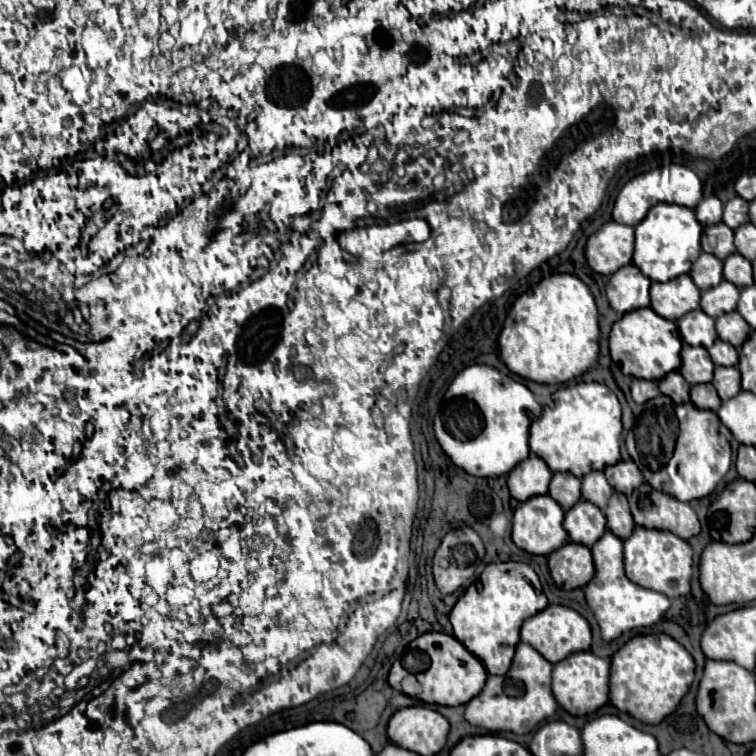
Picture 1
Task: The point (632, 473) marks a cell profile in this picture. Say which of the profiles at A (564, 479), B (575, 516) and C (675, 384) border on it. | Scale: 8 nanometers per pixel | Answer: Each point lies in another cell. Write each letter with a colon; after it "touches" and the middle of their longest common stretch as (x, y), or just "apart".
A: apart
B: apart
C: apart

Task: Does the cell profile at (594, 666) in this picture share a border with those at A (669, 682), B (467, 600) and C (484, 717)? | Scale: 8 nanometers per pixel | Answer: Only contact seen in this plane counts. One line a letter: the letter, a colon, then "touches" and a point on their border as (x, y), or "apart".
A: touches (609, 681)
B: apart
C: touches (551, 687)

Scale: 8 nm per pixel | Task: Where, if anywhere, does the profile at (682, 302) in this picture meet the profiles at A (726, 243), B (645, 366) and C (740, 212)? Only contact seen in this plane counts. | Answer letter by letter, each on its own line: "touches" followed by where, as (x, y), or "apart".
A: apart
B: touches (660, 315)
C: apart

